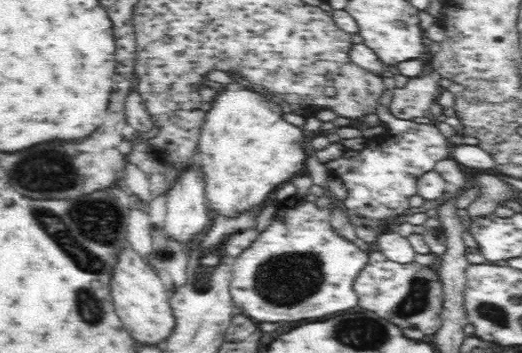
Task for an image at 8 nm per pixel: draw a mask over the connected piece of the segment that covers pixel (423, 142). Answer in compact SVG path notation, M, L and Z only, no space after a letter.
M379 104L376 115L388 126L386 134L370 138L362 151L346 151L344 157L328 161L328 171L342 180L348 189L344 207L354 219L393 219L404 215L409 208L408 198L417 191L417 179L422 173L434 170L441 159L450 157L446 137L434 125L422 125L413 120L394 117L390 109Z

